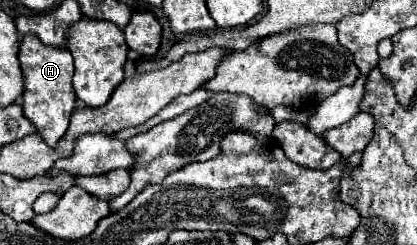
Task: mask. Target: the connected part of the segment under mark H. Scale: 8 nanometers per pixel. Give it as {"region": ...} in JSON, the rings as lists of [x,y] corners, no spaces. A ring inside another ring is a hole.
{"region":[[[25,34],[19,44],[19,62],[23,70],[23,114],[49,146],[55,146],[69,126],[69,118],[75,108],[75,92],[71,86],[73,78],[73,56],[65,48],[53,48],[43,44],[35,34]]]}

